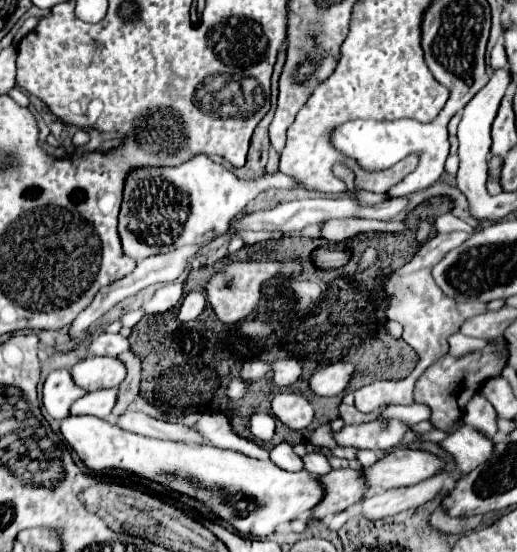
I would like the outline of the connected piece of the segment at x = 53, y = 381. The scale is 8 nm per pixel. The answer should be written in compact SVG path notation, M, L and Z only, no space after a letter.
M65 368L53 370L43 384L43 406L51 418L63 420L69 416L71 404L85 394L87 394L87 390L79 388L73 382L69 370L65 370Z

